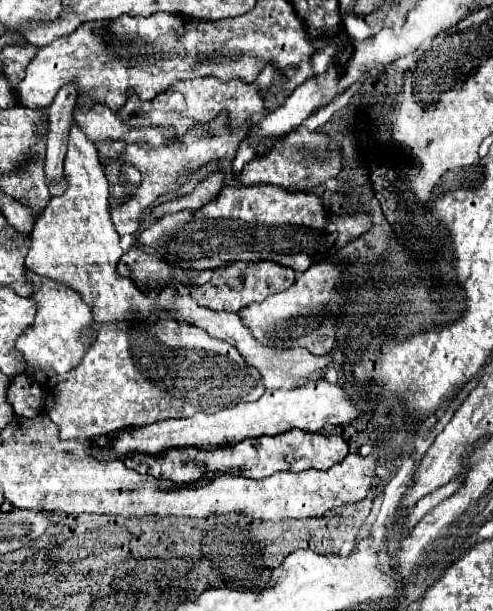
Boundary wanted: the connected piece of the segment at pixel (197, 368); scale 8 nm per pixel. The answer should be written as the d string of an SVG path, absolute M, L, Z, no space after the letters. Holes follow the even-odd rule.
M72 126L70 130L64 176L68 180L68 190L64 196L52 198L44 214L36 220L30 234L32 246L26 256L26 266L34 274L72 286L92 308L94 322L98 324L98 338L84 356L82 364L70 372L70 378L64 384L56 384L48 396L46 414L54 424L58 424L60 438L92 438L122 430L126 426L188 418L196 412L216 412L238 402L258 400L266 392L260 372L246 364L236 348L224 344L222 340L212 340L212 336L196 326L172 320L166 312L156 312L152 298L144 296L130 278L118 276L116 266L122 256L122 248L108 210L108 182L94 144L84 136L84 132L80 132L78 126ZM146 314L156 314L156 322L148 324L144 320Z

